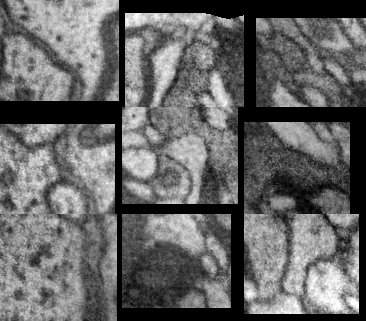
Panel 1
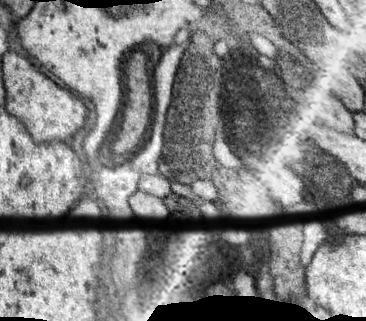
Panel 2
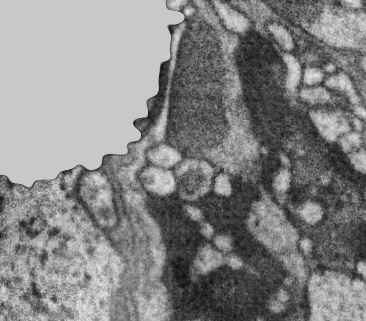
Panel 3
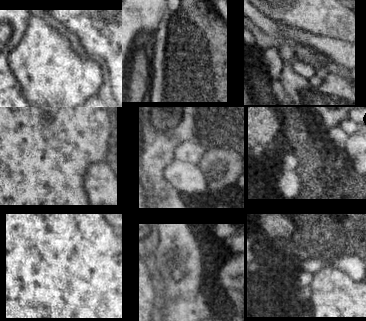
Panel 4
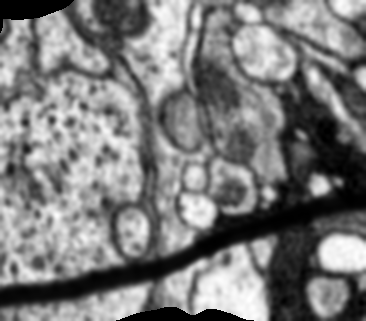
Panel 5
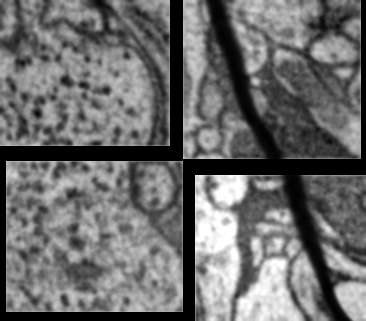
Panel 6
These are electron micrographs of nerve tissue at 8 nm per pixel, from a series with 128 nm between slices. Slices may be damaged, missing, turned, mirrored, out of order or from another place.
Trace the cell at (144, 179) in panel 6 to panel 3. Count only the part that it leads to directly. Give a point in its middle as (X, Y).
(95, 190)

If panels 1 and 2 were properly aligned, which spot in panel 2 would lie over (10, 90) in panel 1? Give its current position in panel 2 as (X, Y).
(9, 113)

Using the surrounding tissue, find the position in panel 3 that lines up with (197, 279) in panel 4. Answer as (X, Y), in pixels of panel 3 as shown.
(180, 269)

